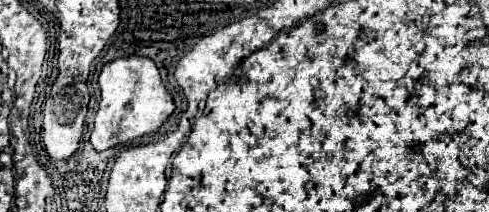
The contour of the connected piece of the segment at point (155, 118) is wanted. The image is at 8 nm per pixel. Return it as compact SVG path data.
M143 56L117 58L105 64L99 74L99 88L101 102L95 114L95 128L91 132L91 144L97 152L159 130L159 126L175 110L173 98L165 90L157 66L153 64L153 60Z

